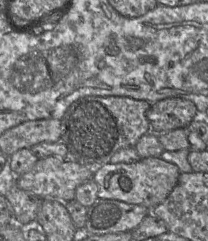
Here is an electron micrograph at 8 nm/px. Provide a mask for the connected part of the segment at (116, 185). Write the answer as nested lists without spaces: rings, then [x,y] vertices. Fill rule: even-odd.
[[[160,157],[141,158],[135,163],[108,163],[95,168],[93,180],[98,187],[98,197],[137,204],[153,209],[171,193],[181,172],[173,163]]]

